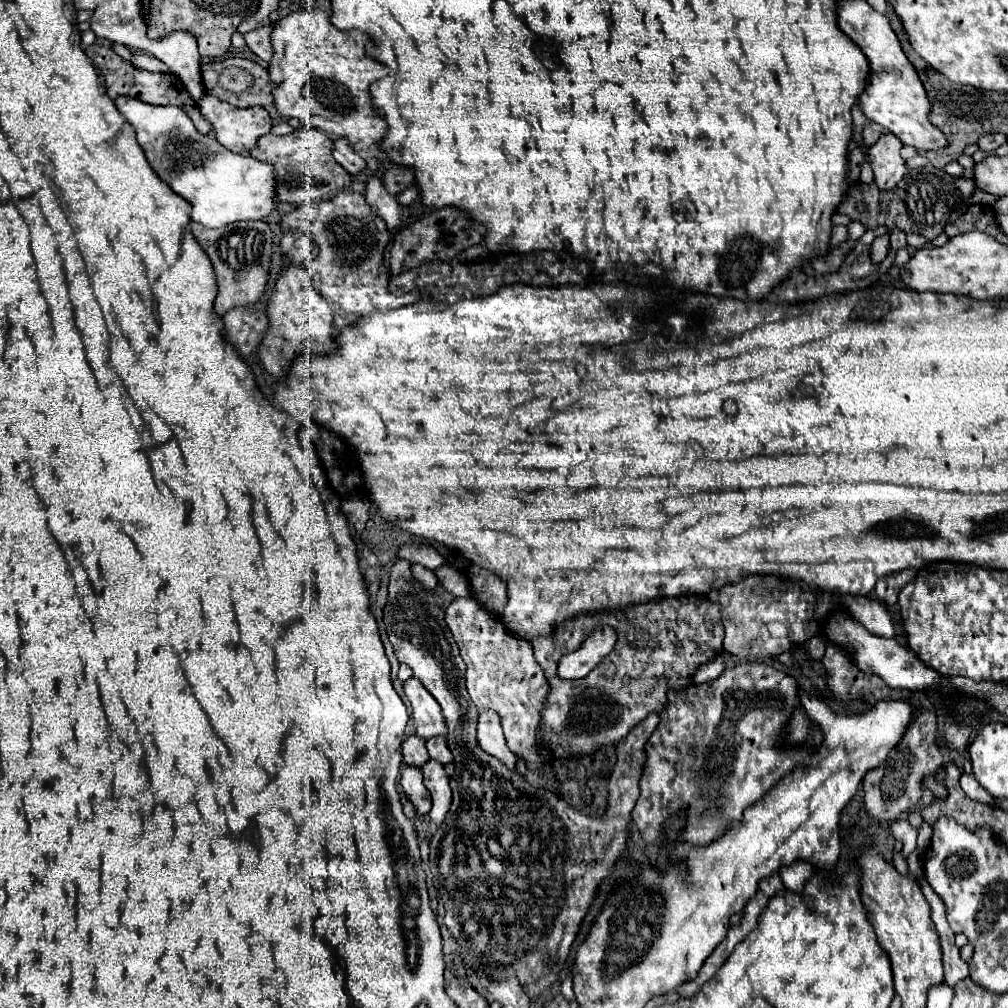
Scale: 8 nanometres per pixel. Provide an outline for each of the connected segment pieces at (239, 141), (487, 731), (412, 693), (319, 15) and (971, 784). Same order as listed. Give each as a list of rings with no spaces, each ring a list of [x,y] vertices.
[[[206,94],[198,106],[204,118],[212,124],[216,140],[238,154],[248,154],[256,148],[258,138],[272,128],[270,114],[262,106],[236,108],[210,94]]]
[[[494,710],[480,712],[478,744],[488,754],[500,758],[508,768],[516,768],[516,758],[506,746],[506,740],[504,740],[504,734],[502,734],[502,726],[500,726],[500,718],[498,718],[498,714]]]
[[[410,678],[404,682],[404,692],[412,704],[412,720],[416,726],[418,738],[432,738],[432,736],[446,736],[446,724],[438,702],[432,694],[422,686],[418,678]]]
[[[322,10],[292,12],[284,16],[272,32],[274,56],[270,60],[268,72],[272,82],[278,85],[274,88],[274,106],[278,108],[280,116],[296,118],[302,126],[311,126],[326,134],[348,138],[355,152],[364,160],[370,157],[387,159],[380,144],[388,132],[388,124],[372,108],[370,84],[388,74],[388,68],[366,55],[368,45],[367,36],[359,30],[341,31],[334,28],[328,14]]]
[[[962,772],[962,776],[960,776],[960,786],[962,786],[962,790],[964,790],[966,794],[970,794],[970,798],[974,798],[974,800],[980,800],[980,802],[984,802],[984,804],[988,804],[988,800],[994,800],[990,794],[984,792],[984,788],[980,788],[980,784],[976,782],[976,778],[974,778],[972,774]]]

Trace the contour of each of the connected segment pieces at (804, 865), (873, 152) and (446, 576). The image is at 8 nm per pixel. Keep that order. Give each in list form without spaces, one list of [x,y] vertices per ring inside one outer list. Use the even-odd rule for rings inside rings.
[[[794,862],[792,866],[782,866],[780,868],[780,878],[784,886],[792,892],[800,892],[804,882],[812,876],[812,866],[808,862]]]
[[[890,132],[882,134],[868,150],[868,162],[874,170],[874,182],[880,190],[894,188],[906,174],[906,164],[900,156],[902,144]]]
[[[442,566],[436,570],[436,576],[440,580],[440,584],[454,596],[454,598],[470,598],[472,596],[472,588],[468,584],[468,576],[458,572],[452,566]]]

